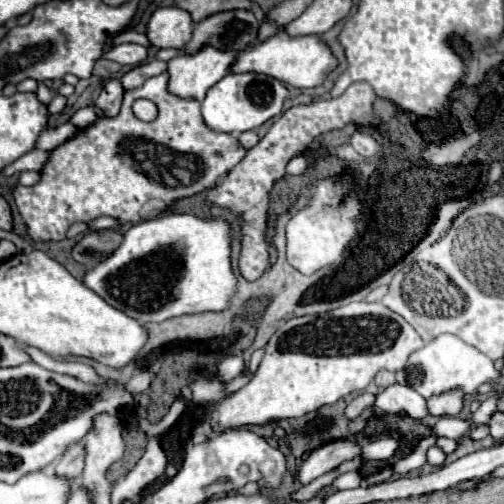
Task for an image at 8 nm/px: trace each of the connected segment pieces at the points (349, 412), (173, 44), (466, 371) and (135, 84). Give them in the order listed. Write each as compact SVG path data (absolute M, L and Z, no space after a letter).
M363 392L363 394L359 394L359 396L347 406L345 416L347 416L349 420L353 420L353 418L357 418L367 406L371 406L373 402L375 402L375 394L371 394L371 392Z
M177 6L157 8L147 24L149 42L157 48L183 48L193 34L193 20Z
M441 334L421 350L413 352L409 356L403 374L405 374L405 384L411 386L415 392L419 392L423 398L431 398L435 394L443 394L453 388L461 388L465 394L473 394L481 384L501 376L495 370L493 360L489 360L485 354L477 352L473 346L465 344L453 334Z
M151 60L149 64L139 64L133 70L129 70L121 78L121 84L123 84L125 90L133 90L133 88L139 88L147 78L161 74L163 70L165 70L165 62L163 60Z

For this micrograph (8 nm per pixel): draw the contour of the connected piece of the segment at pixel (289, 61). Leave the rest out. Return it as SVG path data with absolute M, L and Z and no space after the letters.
M281 32L265 42L257 42L255 46L243 50L237 56L237 62L231 66L231 72L261 72L295 88L315 88L323 84L323 80L335 68L337 68L337 58L321 36L317 34L289 36L287 32Z

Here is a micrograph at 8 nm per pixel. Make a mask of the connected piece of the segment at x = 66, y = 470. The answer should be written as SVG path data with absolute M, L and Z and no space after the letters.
M81 442L81 444L71 446L63 454L63 458L55 466L55 474L75 480L79 478L79 474L83 474L83 468L85 468L85 444Z

